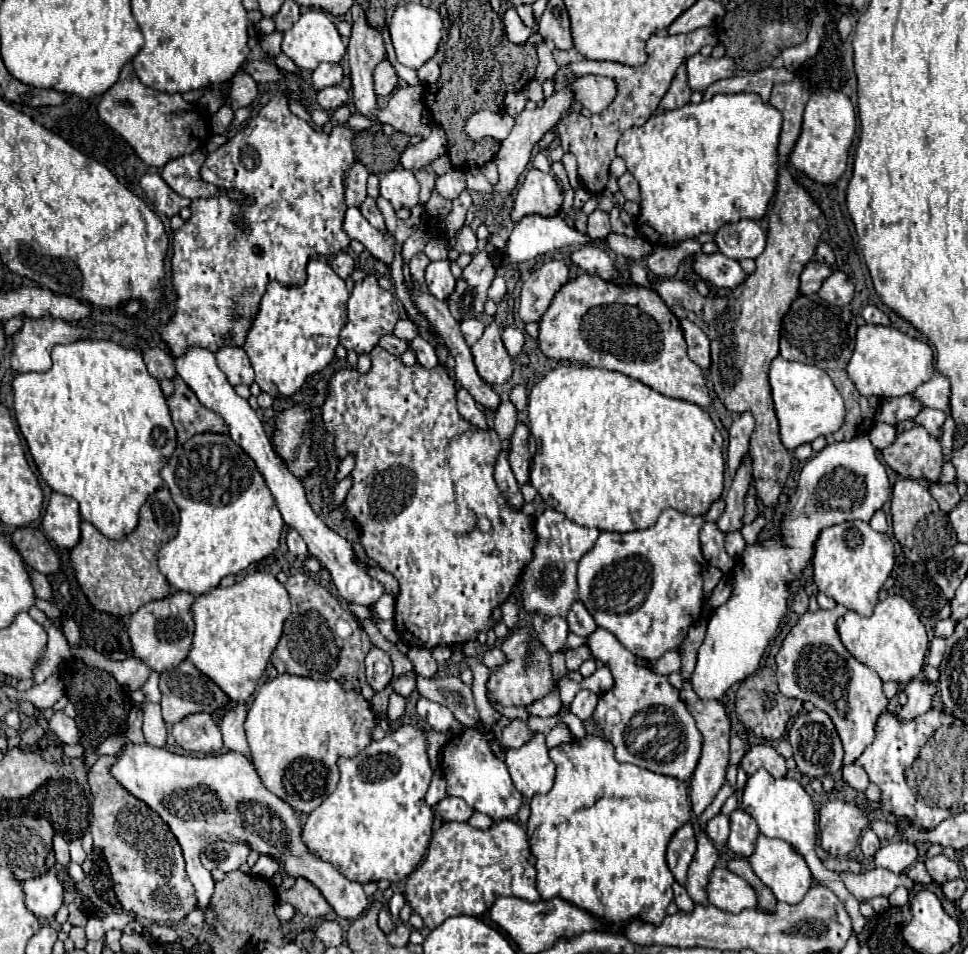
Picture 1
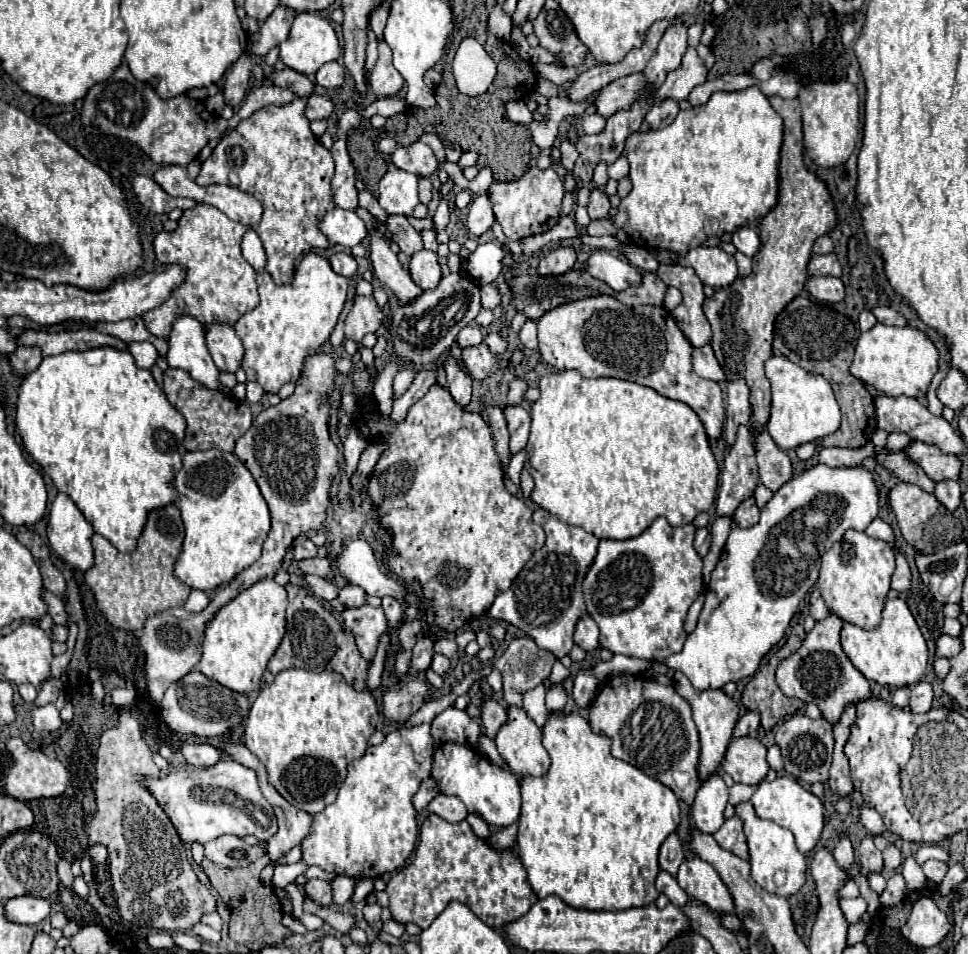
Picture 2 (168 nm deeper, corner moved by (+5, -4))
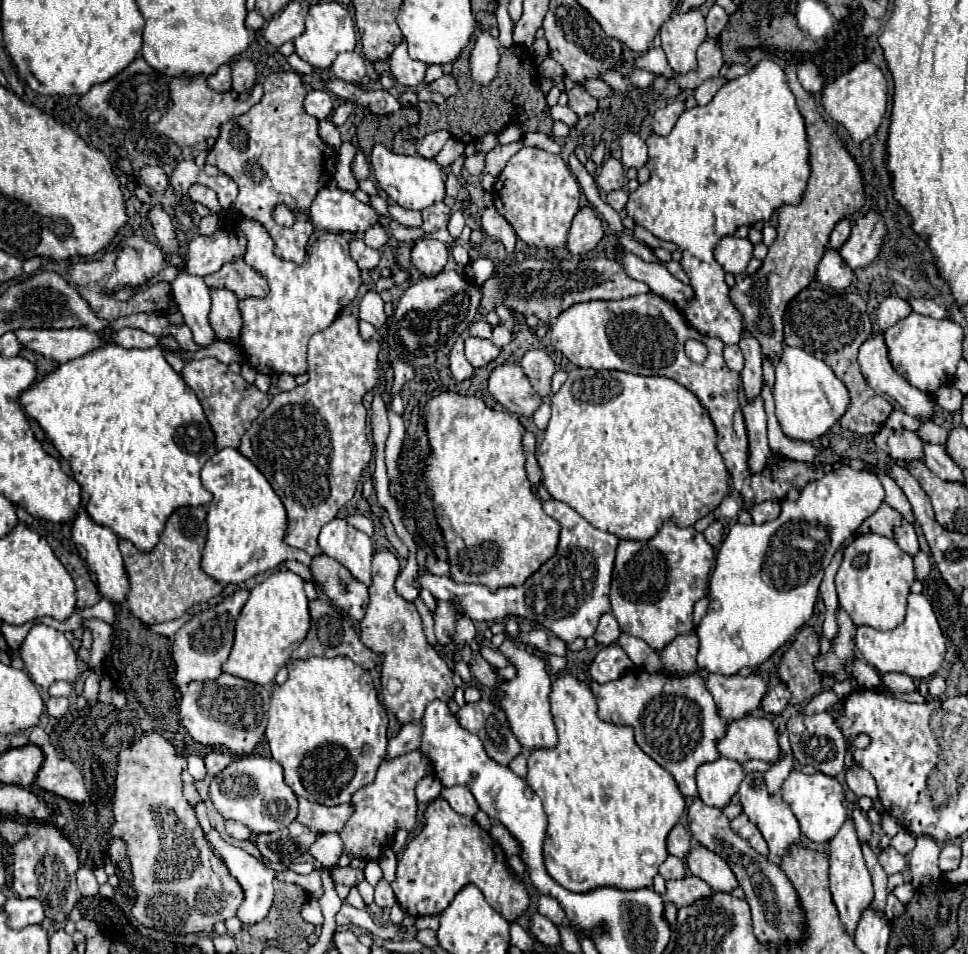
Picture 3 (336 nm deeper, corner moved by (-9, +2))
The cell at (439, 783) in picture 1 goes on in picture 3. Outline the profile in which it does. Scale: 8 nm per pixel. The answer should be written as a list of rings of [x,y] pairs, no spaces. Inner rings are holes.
[[[427,775],[427,777],[423,777],[423,779],[417,783],[417,787],[415,787],[417,801],[419,801],[419,803],[429,803],[429,801],[437,799],[439,793],[441,793],[441,789],[443,789],[441,781],[439,781],[435,775]]]

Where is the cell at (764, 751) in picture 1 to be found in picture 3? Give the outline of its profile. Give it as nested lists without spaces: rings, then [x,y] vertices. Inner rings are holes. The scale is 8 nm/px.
[[[745,715],[727,725],[725,735],[715,743],[721,757],[745,763],[749,759],[777,761],[779,745],[777,731],[767,717]]]

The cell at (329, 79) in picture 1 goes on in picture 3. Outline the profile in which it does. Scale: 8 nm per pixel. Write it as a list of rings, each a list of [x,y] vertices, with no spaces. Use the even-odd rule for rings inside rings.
[[[355,51],[339,53],[331,65],[331,71],[337,79],[343,79],[347,83],[359,83],[365,75],[365,63]]]

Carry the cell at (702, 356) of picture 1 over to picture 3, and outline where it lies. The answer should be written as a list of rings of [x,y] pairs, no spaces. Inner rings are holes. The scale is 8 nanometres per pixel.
[[[725,345],[725,351],[723,351],[723,357],[725,357],[725,363],[727,367],[731,367],[733,371],[741,371],[743,369],[743,353],[739,349],[739,345]]]

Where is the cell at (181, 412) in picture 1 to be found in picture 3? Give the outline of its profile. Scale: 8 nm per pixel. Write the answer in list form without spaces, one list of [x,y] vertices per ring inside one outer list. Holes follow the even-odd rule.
[[[217,359],[187,361],[181,375],[185,383],[195,391],[199,401],[203,403],[205,415],[211,423],[211,429],[215,431],[215,441],[219,449],[225,449],[225,447],[237,449],[243,433],[251,427],[257,415],[269,405],[267,393],[261,393],[255,385],[249,385],[241,375],[231,373],[227,365],[219,363]]]

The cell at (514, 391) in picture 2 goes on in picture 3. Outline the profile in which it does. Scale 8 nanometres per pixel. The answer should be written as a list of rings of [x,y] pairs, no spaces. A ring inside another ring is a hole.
[[[533,349],[533,351],[527,351],[523,355],[521,367],[525,369],[527,377],[531,379],[533,389],[541,397],[547,397],[551,393],[551,379],[553,379],[553,373],[555,373],[553,359],[545,351]]]

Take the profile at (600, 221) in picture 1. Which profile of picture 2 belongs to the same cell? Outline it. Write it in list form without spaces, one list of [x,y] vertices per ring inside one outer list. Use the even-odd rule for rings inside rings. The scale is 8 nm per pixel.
[[[593,189],[591,191],[591,201],[587,205],[587,211],[589,211],[591,221],[609,219],[609,199],[603,195],[601,189]]]

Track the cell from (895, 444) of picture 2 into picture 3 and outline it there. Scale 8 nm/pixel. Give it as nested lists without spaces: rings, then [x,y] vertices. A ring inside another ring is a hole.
[[[925,421],[917,433],[921,439],[927,439],[929,443],[945,443],[949,437],[949,431],[945,427],[939,427],[931,421]]]

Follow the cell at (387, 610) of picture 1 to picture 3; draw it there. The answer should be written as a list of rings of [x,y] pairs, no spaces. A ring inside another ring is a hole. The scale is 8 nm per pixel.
[[[345,519],[329,521],[319,535],[319,547],[325,555],[339,559],[359,581],[371,583],[371,537],[363,531],[349,527]]]

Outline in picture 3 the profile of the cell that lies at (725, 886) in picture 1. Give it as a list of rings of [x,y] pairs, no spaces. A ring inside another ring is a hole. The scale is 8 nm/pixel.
[[[697,847],[689,851],[687,867],[695,877],[703,879],[711,889],[715,891],[733,891],[734,889],[732,895],[745,899],[742,888],[737,887],[737,879],[733,871],[729,869],[729,865],[707,847]]]

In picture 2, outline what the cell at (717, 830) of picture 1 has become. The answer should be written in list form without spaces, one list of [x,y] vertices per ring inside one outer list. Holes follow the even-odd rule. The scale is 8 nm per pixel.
[[[720,774],[711,775],[701,783],[695,801],[693,801],[693,821],[701,833],[715,835],[723,825],[723,809],[727,805],[729,788]]]

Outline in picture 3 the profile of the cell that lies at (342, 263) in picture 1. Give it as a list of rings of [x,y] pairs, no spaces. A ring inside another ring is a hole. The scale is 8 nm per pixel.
[[[353,239],[349,243],[351,259],[359,265],[359,269],[375,269],[379,263],[379,251],[371,249],[363,243],[363,239]]]

